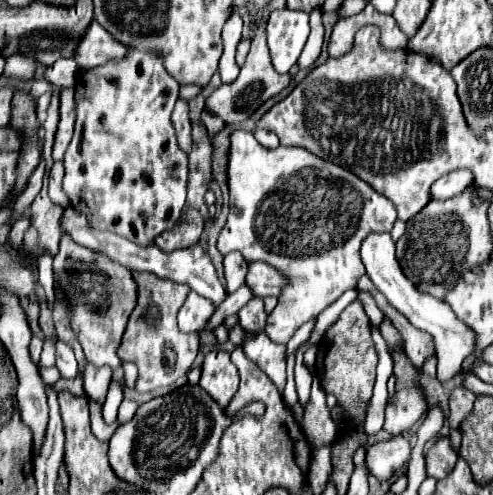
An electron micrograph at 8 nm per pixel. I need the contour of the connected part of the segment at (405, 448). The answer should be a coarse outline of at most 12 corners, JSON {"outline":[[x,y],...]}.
{"outline":[[398,435],[368,447],[366,463],[378,479],[388,479],[412,457]]}

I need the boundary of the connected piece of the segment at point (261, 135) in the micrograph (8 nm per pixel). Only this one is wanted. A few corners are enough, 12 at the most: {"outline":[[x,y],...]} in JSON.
{"outline":[[264,129],[253,134],[258,143],[266,148],[279,146],[276,134]]}

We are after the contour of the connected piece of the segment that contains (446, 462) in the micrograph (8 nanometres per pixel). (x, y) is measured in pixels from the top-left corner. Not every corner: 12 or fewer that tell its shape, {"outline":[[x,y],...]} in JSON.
{"outline":[[450,437],[438,441],[426,453],[428,477],[444,479],[458,461]]}

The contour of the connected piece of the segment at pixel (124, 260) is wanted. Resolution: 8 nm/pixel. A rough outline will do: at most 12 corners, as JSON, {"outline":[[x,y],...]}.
{"outline":[[72,207],[60,225],[116,263],[188,285],[214,307],[226,297],[202,247],[164,253],[88,225]]}

